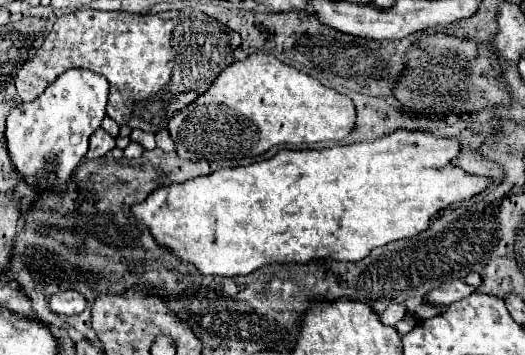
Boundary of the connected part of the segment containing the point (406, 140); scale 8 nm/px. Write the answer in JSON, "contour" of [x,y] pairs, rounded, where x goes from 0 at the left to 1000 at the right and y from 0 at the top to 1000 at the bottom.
{"contour":[[[752,369],[730,392],[699,397],[699,403],[672,403],[672,408],[646,408],[627,420],[592,420],[592,425],[550,425],[535,420],[524,442],[493,459],[478,459],[470,470],[444,470],[444,476],[421,476],[398,493],[379,493],[371,504],[360,504],[352,515],[330,515],[307,532],[295,532],[272,572],[257,572],[250,583],[250,606],[261,628],[276,634],[291,673],[330,724],[356,735],[379,758],[387,775],[417,775],[417,780],[448,780],[448,775],[474,775],[486,758],[497,758],[505,746],[520,741],[589,741],[596,730],[642,730],[642,735],[688,735],[703,718],[710,696],[726,696],[741,679],[756,679],[768,668],[779,668],[787,656],[798,656],[802,645],[813,645],[817,617],[832,589],[844,589],[848,577],[859,577],[867,566],[893,561],[909,544],[916,544],[931,510],[920,499],[890,493],[882,476],[859,465],[867,437],[874,431],[874,403],[863,392],[829,392],[802,369]]]}

